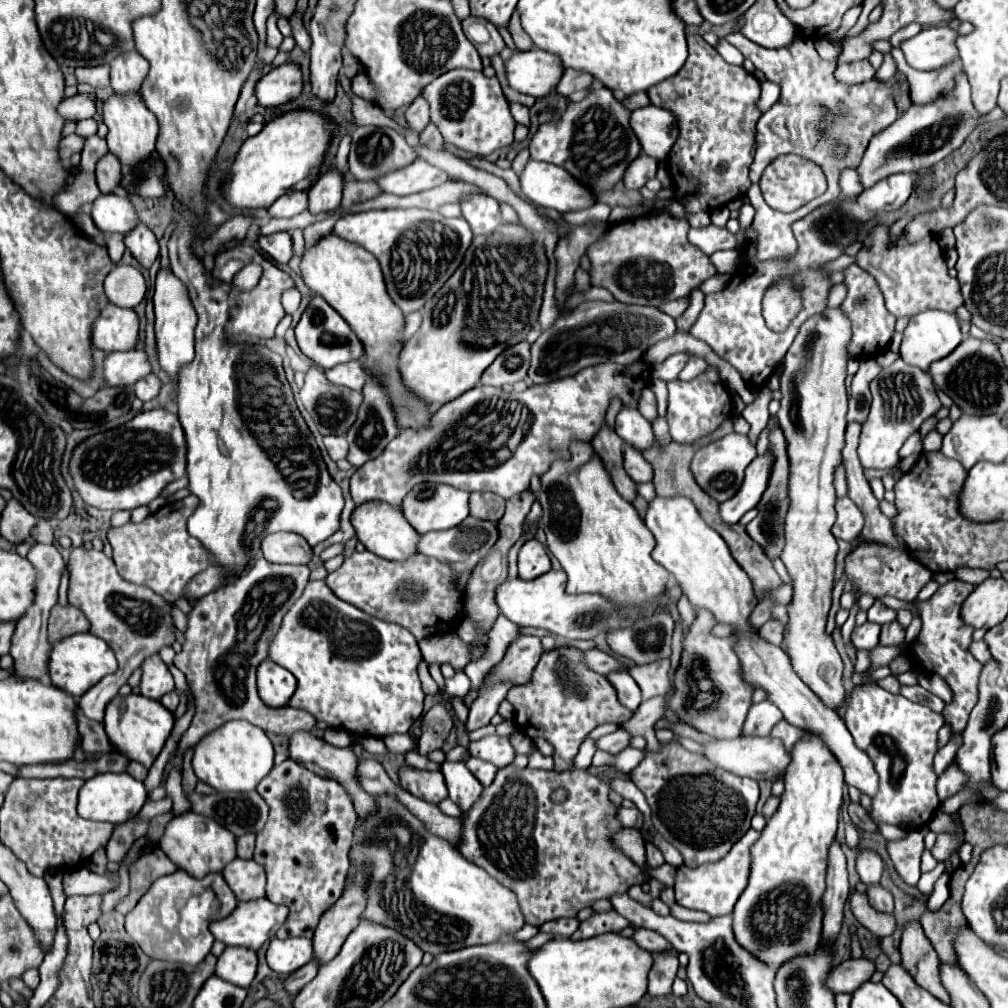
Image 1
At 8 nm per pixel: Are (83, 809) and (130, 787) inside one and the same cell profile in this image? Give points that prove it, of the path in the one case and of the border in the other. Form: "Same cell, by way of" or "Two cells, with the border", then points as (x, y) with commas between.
Same cell, by way of (84, 804), (102, 789)

